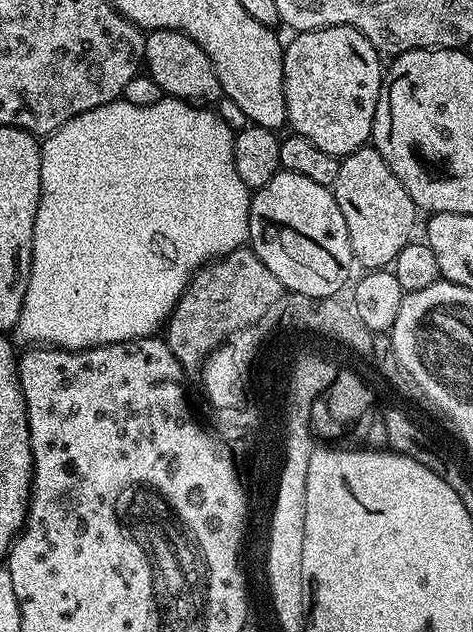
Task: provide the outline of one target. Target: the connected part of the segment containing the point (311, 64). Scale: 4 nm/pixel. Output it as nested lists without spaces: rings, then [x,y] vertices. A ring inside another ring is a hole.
[[[330,25],[324,29],[305,29],[294,34],[283,50],[283,82],[287,125],[298,136],[317,143],[321,151],[344,158],[353,151],[364,148],[371,140],[371,128],[377,111],[377,99],[383,86],[384,62],[378,49],[352,25]]]

